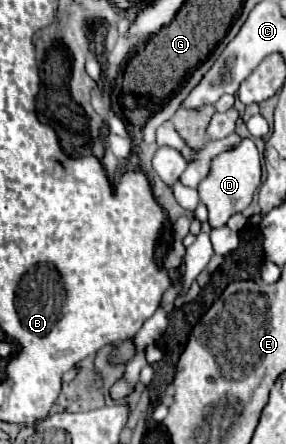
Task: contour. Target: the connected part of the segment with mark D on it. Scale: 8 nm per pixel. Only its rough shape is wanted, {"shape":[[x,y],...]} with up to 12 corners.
{"shape":[[251,139],[219,153],[197,187],[211,227],[251,203],[261,181]]}

